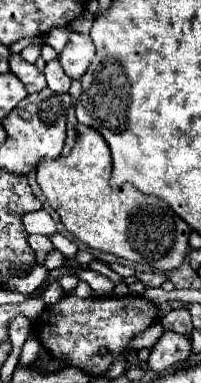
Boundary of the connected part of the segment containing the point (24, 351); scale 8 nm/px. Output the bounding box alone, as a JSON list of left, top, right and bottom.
[19,338,39,365]

